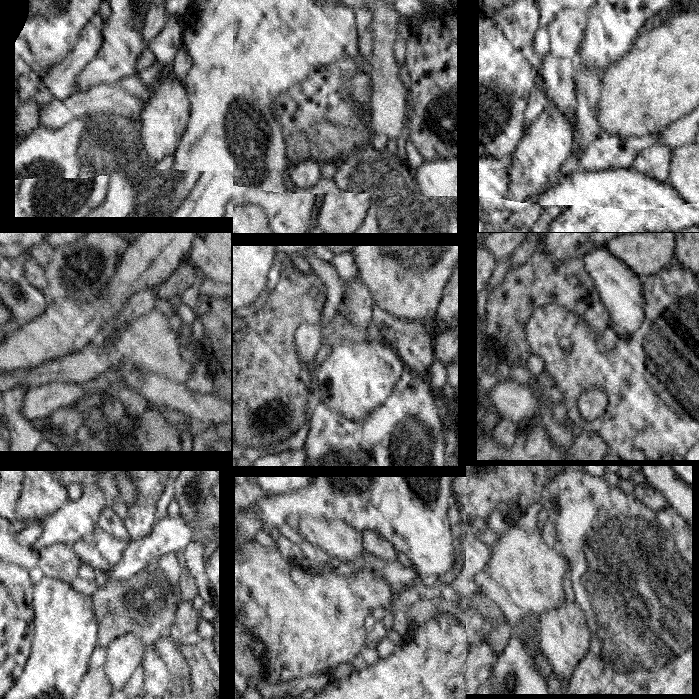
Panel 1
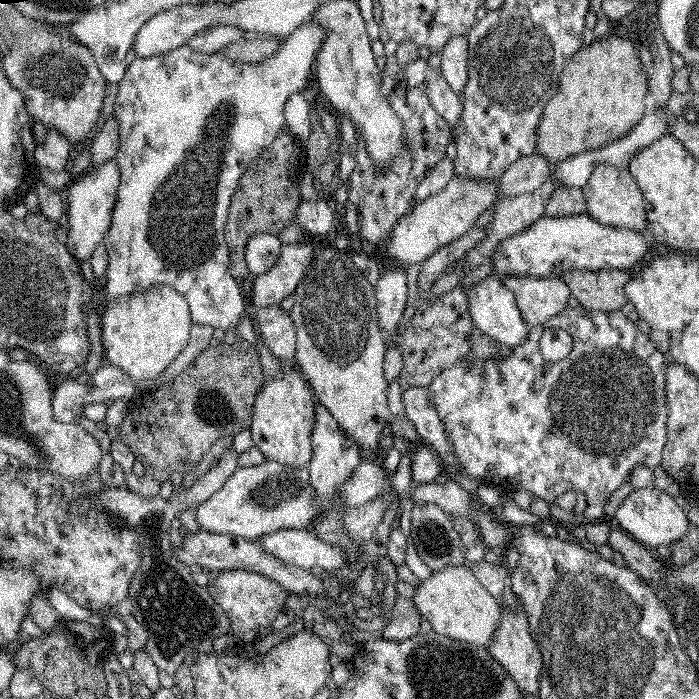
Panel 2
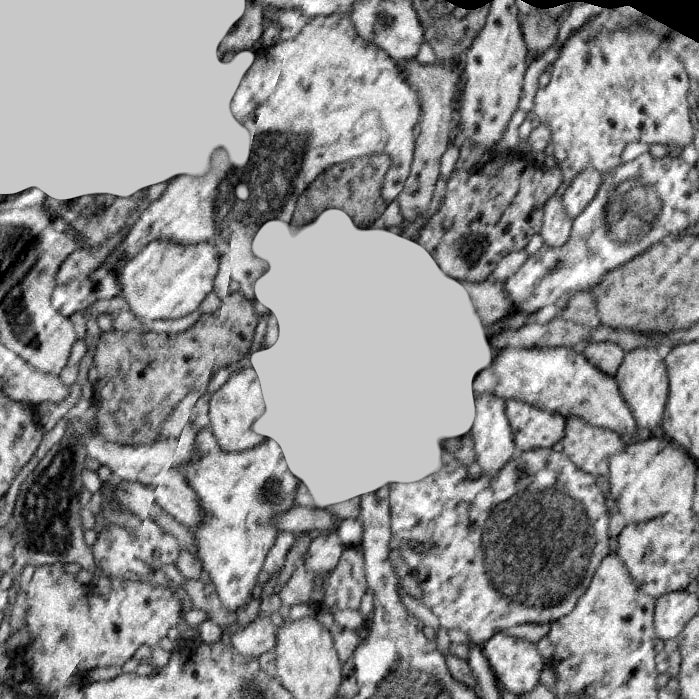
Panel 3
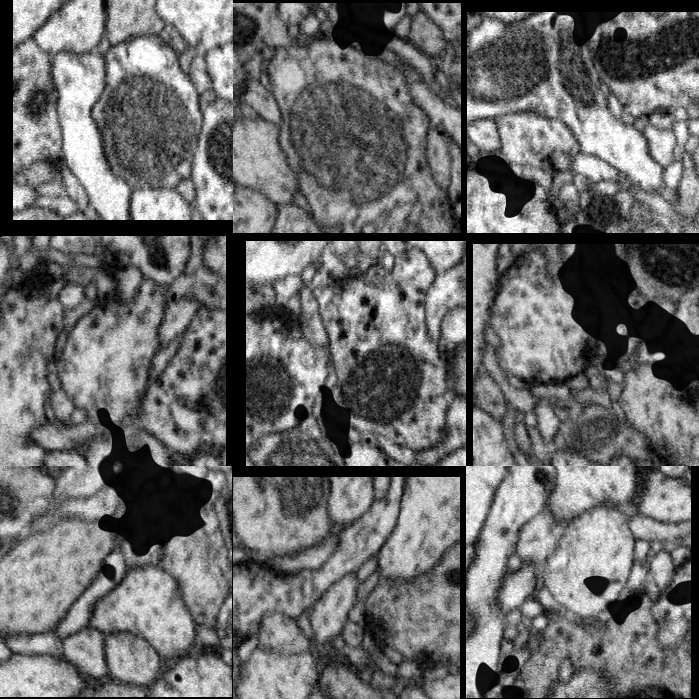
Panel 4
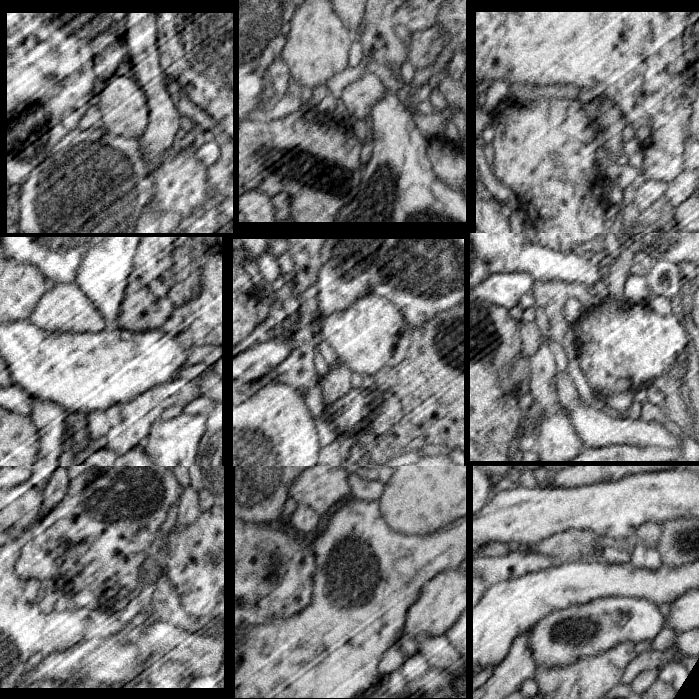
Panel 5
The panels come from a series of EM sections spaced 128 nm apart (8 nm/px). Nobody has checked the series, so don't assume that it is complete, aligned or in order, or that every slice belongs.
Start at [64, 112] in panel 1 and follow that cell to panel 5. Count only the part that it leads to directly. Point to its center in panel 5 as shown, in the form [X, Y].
[436, 649]

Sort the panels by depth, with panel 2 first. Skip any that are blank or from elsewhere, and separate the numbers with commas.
2, 3, 1, 5, 4

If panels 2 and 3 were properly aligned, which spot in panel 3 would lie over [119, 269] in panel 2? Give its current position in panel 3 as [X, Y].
[179, 201]

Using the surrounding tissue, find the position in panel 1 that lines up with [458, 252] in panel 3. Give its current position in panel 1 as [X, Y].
[451, 125]

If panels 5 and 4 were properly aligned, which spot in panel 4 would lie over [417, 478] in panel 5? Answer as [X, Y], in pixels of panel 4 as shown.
[608, 560]

